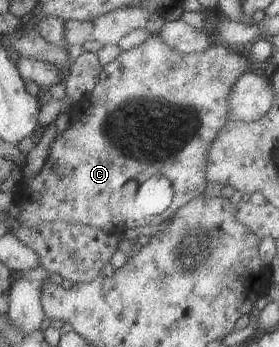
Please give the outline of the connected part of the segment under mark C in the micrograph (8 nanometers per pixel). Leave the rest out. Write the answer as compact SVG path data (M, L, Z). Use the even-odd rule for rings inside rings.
M150 36L134 50L122 51L120 58L105 66L100 84L89 97L72 108L72 124L59 134L52 145L40 174L30 183L31 192L22 200L19 218L24 226L38 226L45 222L82 223L109 233L126 234L134 226L130 216L136 208L138 190L154 176L168 176L174 181L176 196L174 212L154 218L154 224L173 218L182 207L206 192L206 154L226 126L231 109L230 91L242 75L252 70L242 47L229 48L217 42L201 53L182 54L172 48L162 36Z

